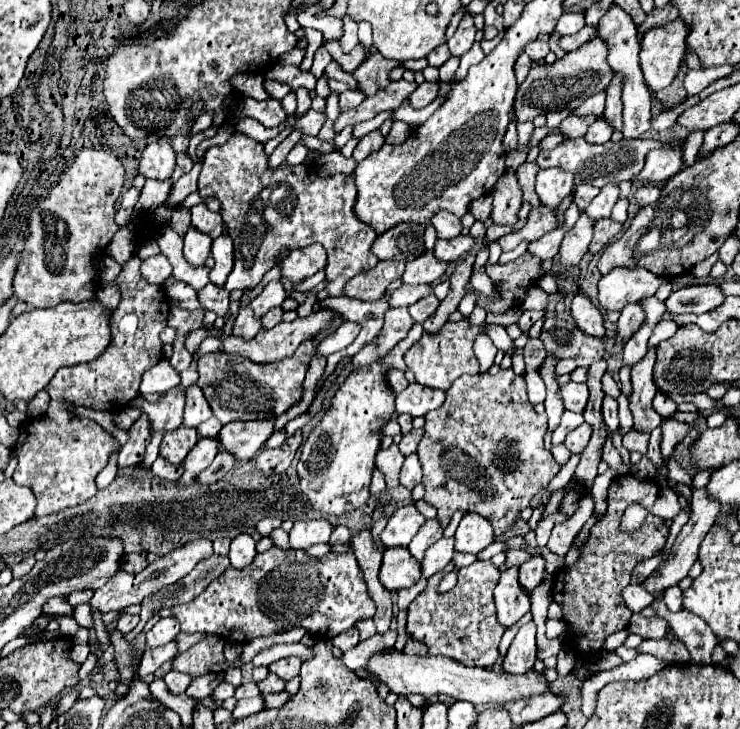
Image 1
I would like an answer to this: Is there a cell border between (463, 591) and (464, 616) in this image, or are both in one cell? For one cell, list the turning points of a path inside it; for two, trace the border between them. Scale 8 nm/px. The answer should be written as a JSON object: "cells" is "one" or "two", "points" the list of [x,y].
{"cells":"one","points":[[459,604]]}

